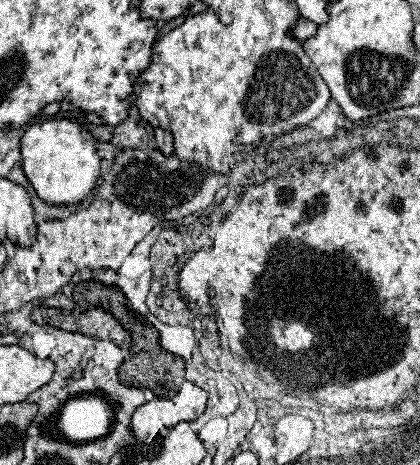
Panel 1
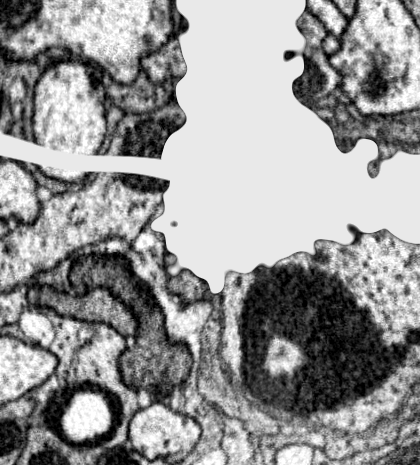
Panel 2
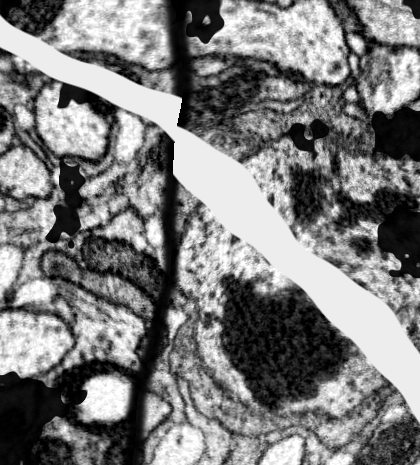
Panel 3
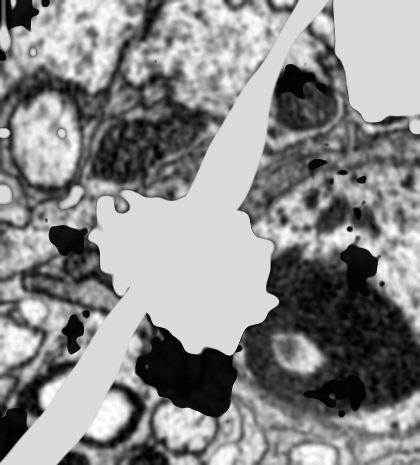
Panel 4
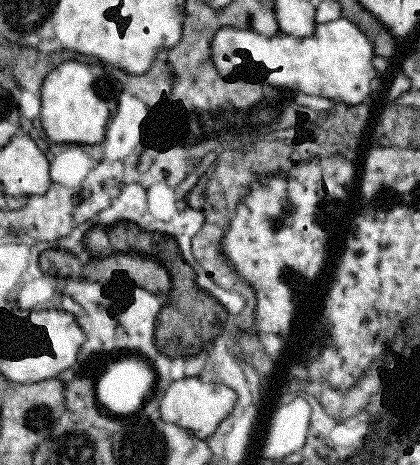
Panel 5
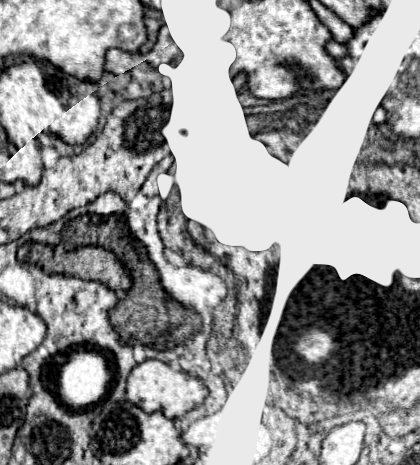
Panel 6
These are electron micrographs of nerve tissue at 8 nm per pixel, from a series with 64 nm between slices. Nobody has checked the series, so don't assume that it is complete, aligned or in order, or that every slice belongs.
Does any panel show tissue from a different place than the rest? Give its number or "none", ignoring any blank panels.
none

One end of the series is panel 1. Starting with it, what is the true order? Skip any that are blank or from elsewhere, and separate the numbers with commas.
1, 4, 2, 6, 3, 5

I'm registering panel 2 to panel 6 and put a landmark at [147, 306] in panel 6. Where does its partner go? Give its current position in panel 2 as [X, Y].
[155, 343]

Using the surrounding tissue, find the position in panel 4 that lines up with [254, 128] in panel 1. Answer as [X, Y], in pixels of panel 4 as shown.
[285, 142]

